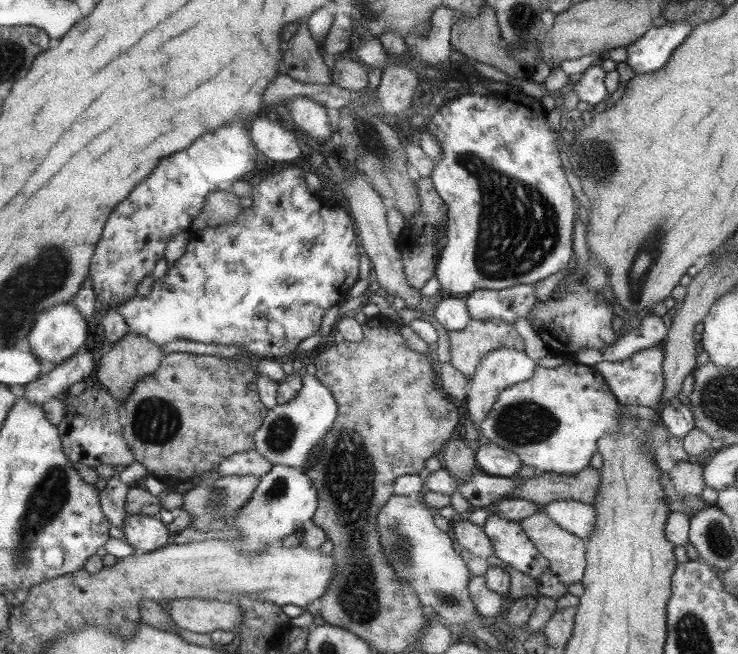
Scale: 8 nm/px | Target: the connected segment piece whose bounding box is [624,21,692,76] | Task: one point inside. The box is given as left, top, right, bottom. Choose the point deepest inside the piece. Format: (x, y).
(649, 53)

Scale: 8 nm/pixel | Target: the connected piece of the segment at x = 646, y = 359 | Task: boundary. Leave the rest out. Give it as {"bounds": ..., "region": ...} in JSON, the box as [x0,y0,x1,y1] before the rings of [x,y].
{"bounds":[591,346,665,409],"region":[[[656,346],[631,353],[629,358],[625,358],[621,362],[597,362],[591,367],[603,376],[603,380],[609,385],[610,391],[614,393],[619,406],[631,406],[632,408],[644,406],[655,409],[660,404],[659,398],[661,398],[665,383],[665,376],[662,372],[664,359],[665,354],[660,346]]]}

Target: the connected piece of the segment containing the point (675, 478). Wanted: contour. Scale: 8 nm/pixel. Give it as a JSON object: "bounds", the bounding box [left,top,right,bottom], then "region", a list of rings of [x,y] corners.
{"bounds":[668,460,703,496],"region":[[[693,460],[689,462],[675,462],[675,466],[668,472],[673,490],[679,496],[691,494],[700,496],[703,488],[702,466]]]}

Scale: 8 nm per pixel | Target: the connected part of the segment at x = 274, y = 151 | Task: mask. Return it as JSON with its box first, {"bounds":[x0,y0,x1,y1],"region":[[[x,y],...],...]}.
{"bounds":[249,118,302,162],"region":[[[253,118],[249,121],[249,132],[255,149],[269,160],[289,162],[302,153],[302,144],[297,143],[295,134],[286,130],[277,120]]]}

